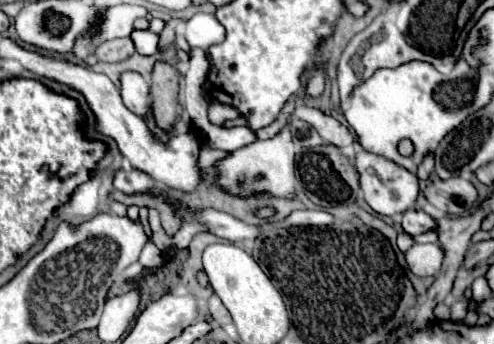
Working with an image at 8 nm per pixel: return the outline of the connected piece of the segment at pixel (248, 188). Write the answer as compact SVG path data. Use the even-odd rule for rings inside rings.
M284 128L276 138L270 140L256 140L228 158L216 162L218 168L218 184L238 196L248 196L252 192L270 192L272 196L294 196L296 180L294 180L294 146L290 140L288 128Z

